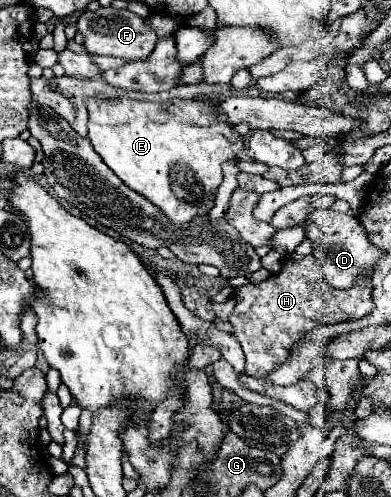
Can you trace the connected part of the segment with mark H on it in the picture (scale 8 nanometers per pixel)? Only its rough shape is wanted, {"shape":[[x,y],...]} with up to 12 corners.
{"shape":[[315,257],[237,289],[229,323],[251,377],[315,325],[361,319],[371,281],[323,283]]}

